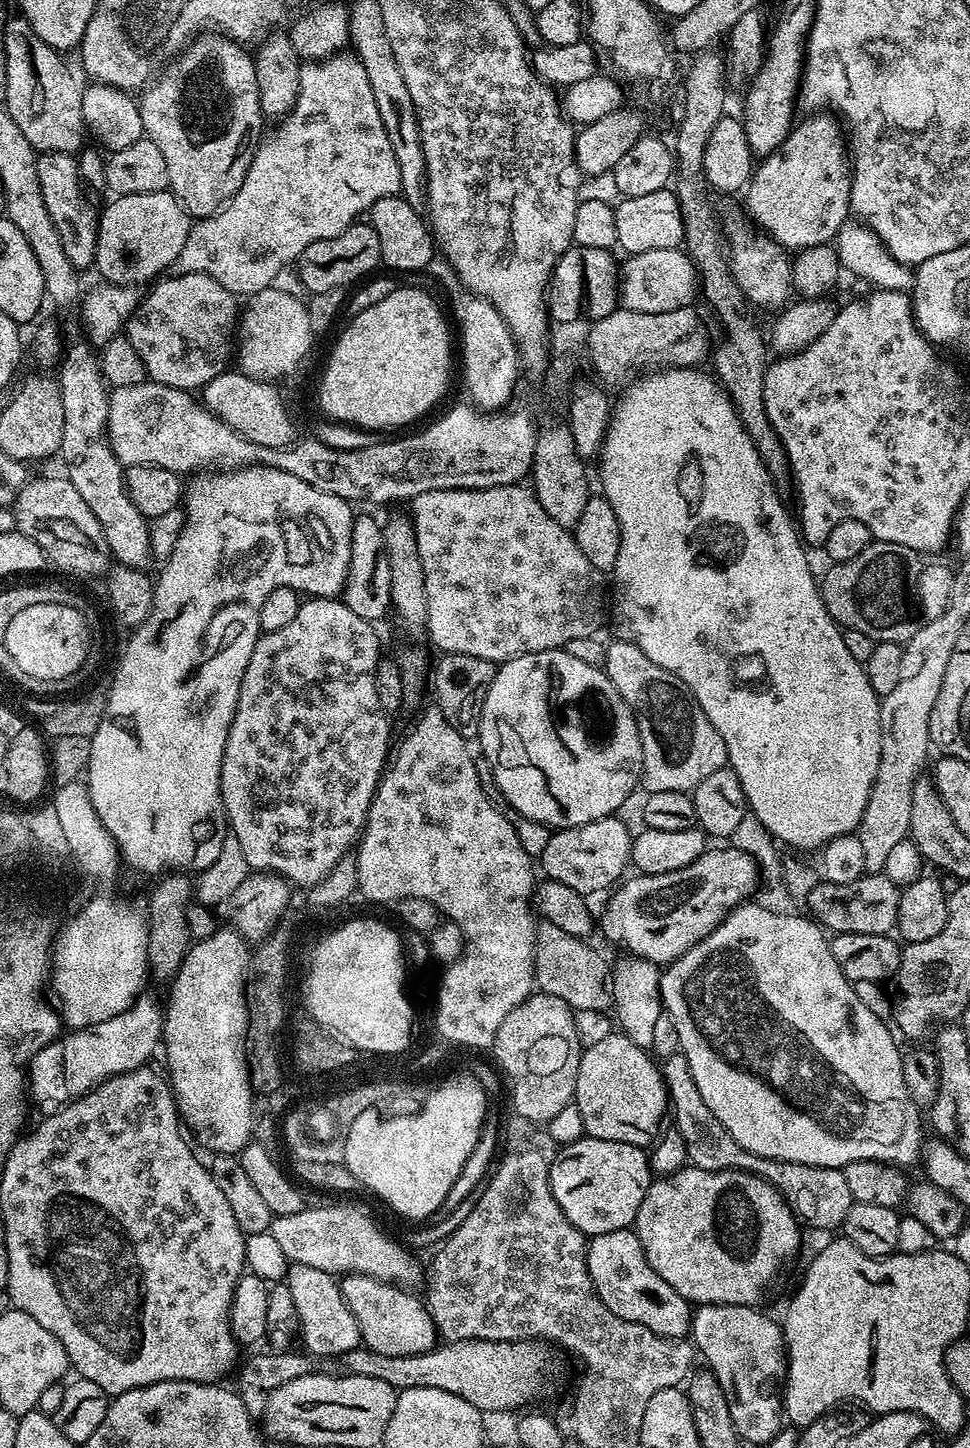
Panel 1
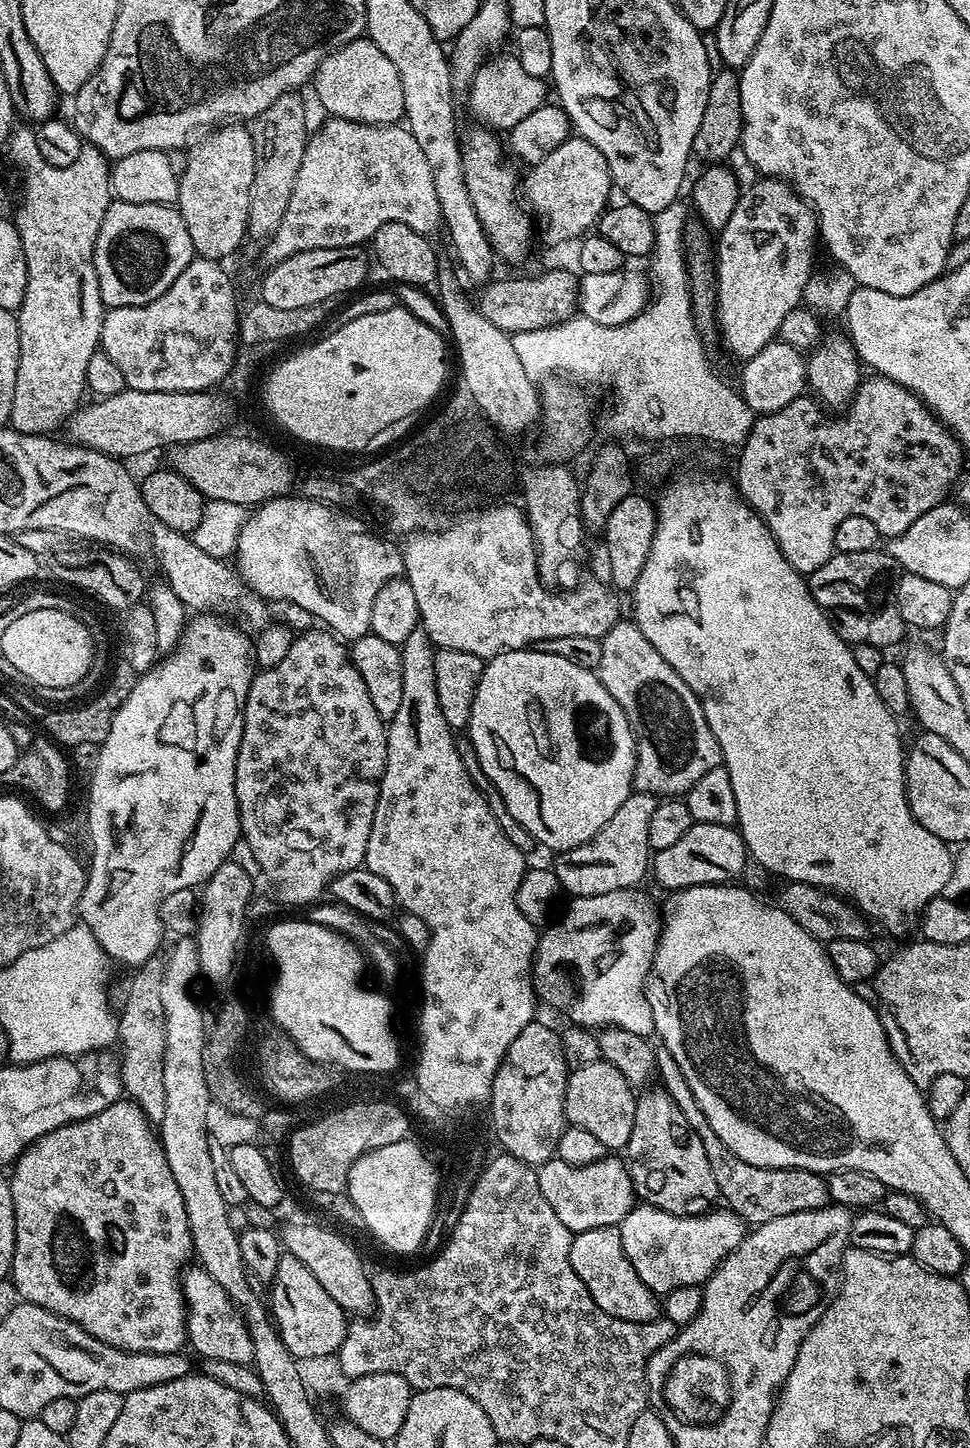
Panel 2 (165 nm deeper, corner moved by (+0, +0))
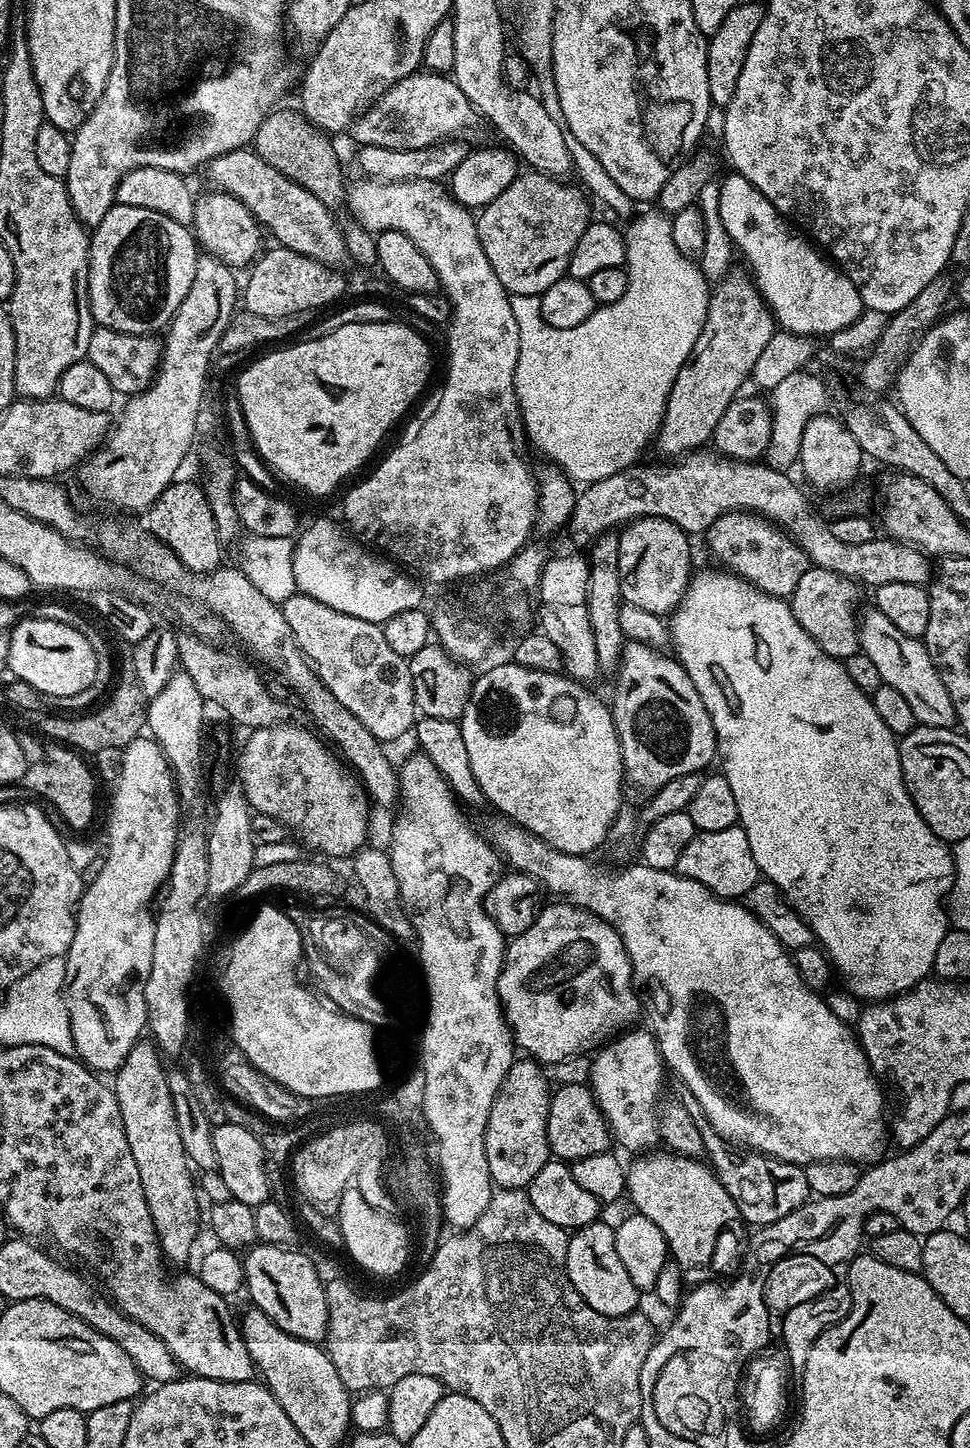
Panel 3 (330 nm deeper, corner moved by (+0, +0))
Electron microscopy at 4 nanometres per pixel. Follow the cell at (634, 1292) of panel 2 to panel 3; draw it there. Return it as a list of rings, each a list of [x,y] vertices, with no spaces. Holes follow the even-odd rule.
[[[597,1222],[575,1229],[568,1237],[566,1270],[574,1290],[578,1290],[578,1294],[582,1294],[582,1298],[586,1302],[586,1306],[590,1306],[590,1310],[598,1310],[598,1314],[607,1316],[625,1316],[641,1307],[642,1293],[639,1288],[634,1286],[634,1282],[630,1282],[630,1274],[626,1274],[626,1266],[622,1266],[622,1258],[618,1258],[618,1246],[614,1246],[615,1237],[616,1230],[611,1223],[608,1225]]]

